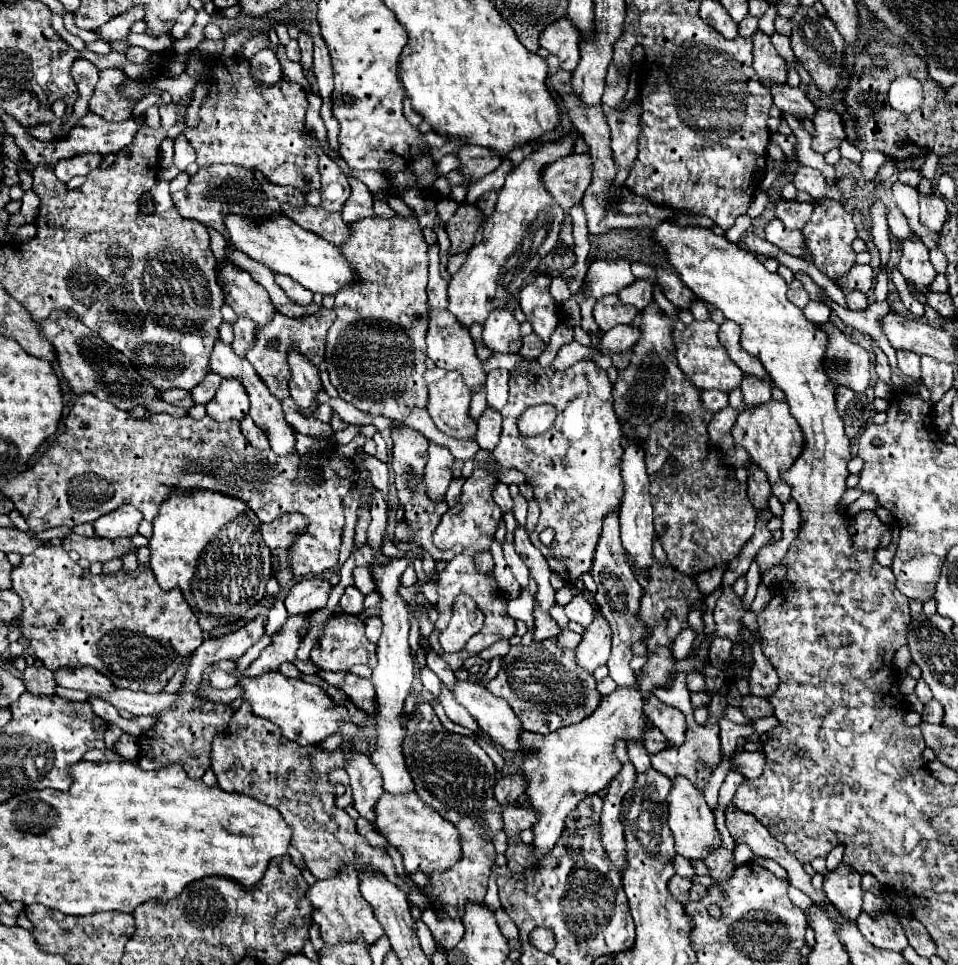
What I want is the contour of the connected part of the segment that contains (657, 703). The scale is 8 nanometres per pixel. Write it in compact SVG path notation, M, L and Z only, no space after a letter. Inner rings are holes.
M651 696L651 700L647 700L647 716L649 716L651 724L655 728L659 728L675 748L679 744L683 744L685 716L677 708L671 708L671 706L663 704L661 700L657 700L655 696Z

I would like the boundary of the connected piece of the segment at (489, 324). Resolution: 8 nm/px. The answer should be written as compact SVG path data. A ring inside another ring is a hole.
M503 308L497 312L491 312L491 316L485 320L483 330L483 342L487 348L499 354L517 354L521 348L521 334L519 334L519 322L513 318L513 314Z

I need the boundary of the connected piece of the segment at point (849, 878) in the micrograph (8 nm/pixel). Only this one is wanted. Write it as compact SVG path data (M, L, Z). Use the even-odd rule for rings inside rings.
M841 864L835 872L829 872L825 876L823 892L829 898L829 902L839 910L841 916L847 920L857 920L861 914L863 904L863 890L861 890L861 876L857 872L851 872Z

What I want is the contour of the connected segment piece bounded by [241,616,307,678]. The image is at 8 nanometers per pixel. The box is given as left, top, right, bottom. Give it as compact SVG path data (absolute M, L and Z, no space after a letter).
M289 616L287 624L281 628L281 632L277 632L273 636L273 644L267 646L261 656L251 662L251 666L241 674L243 678L253 678L253 676L261 676L265 672L271 670L279 670L279 666L283 662L293 662L295 660L295 652L299 648L301 642L301 634L299 628L307 624L307 616Z

